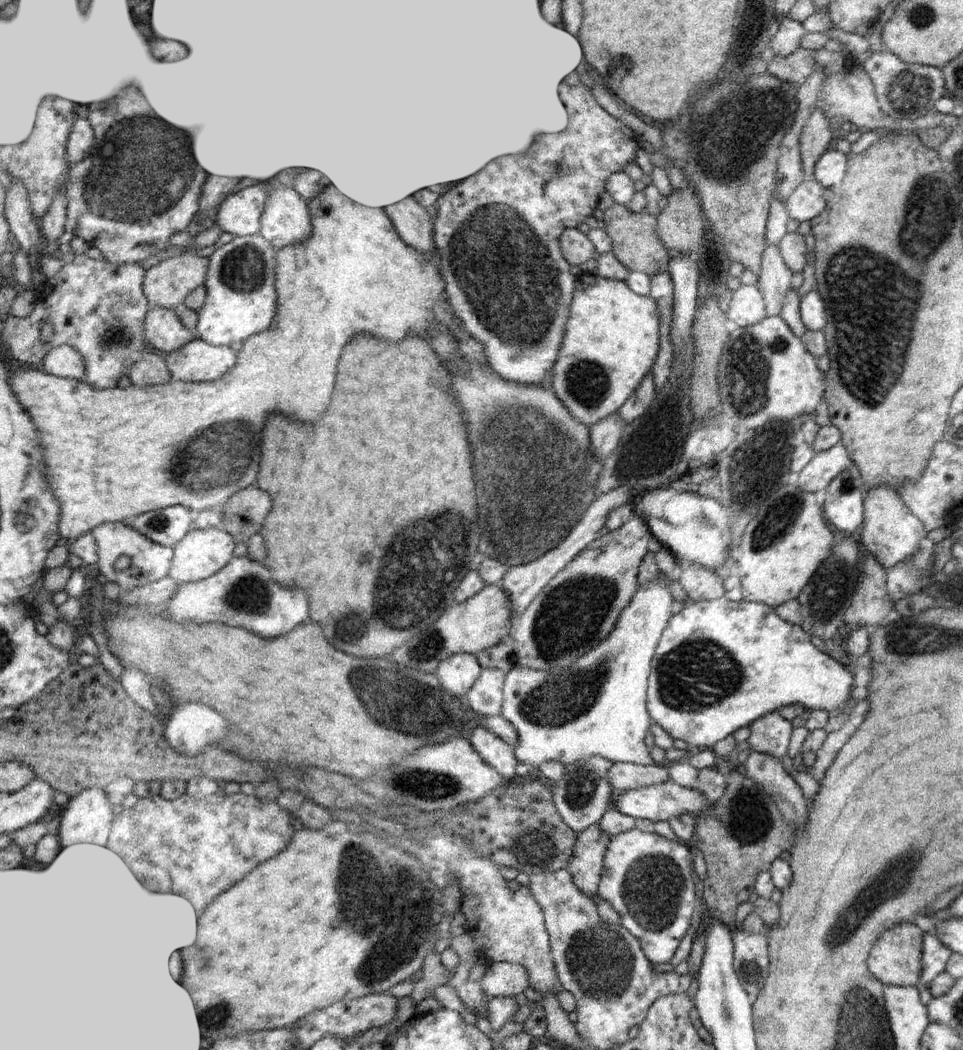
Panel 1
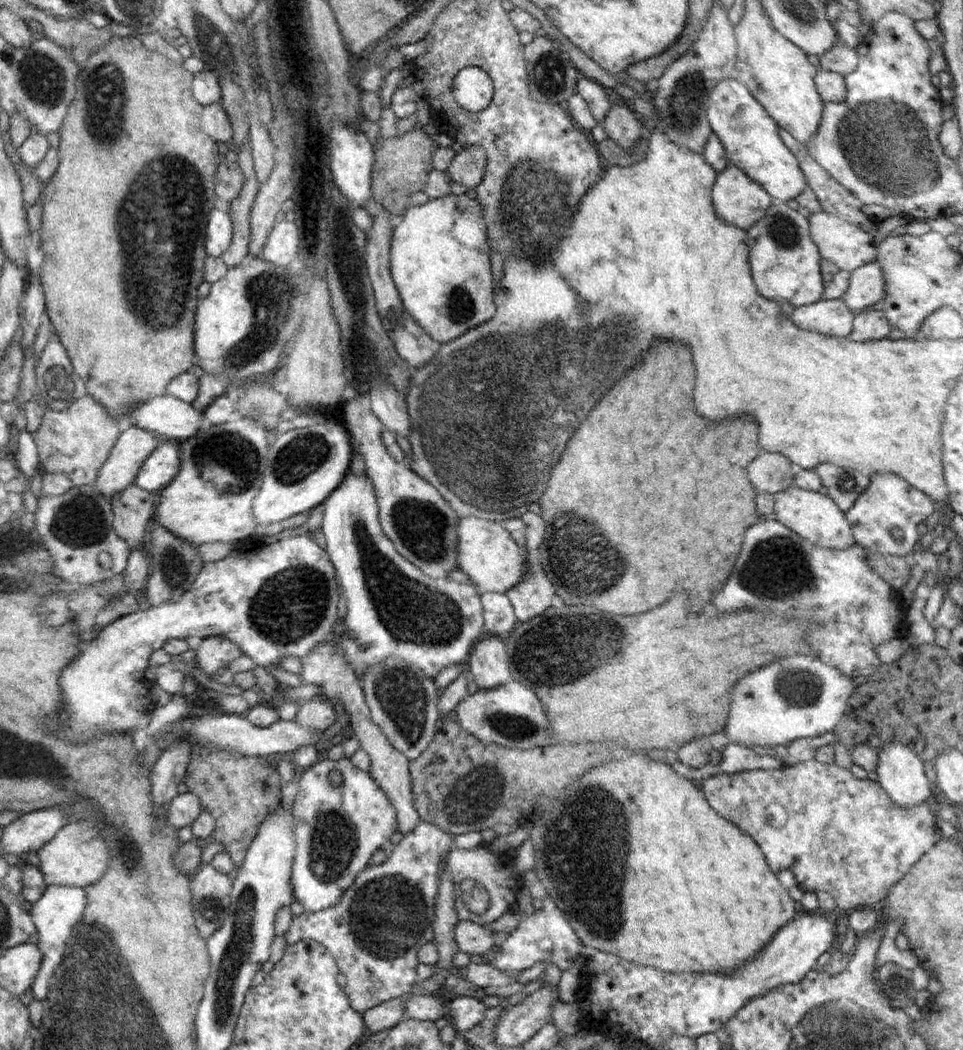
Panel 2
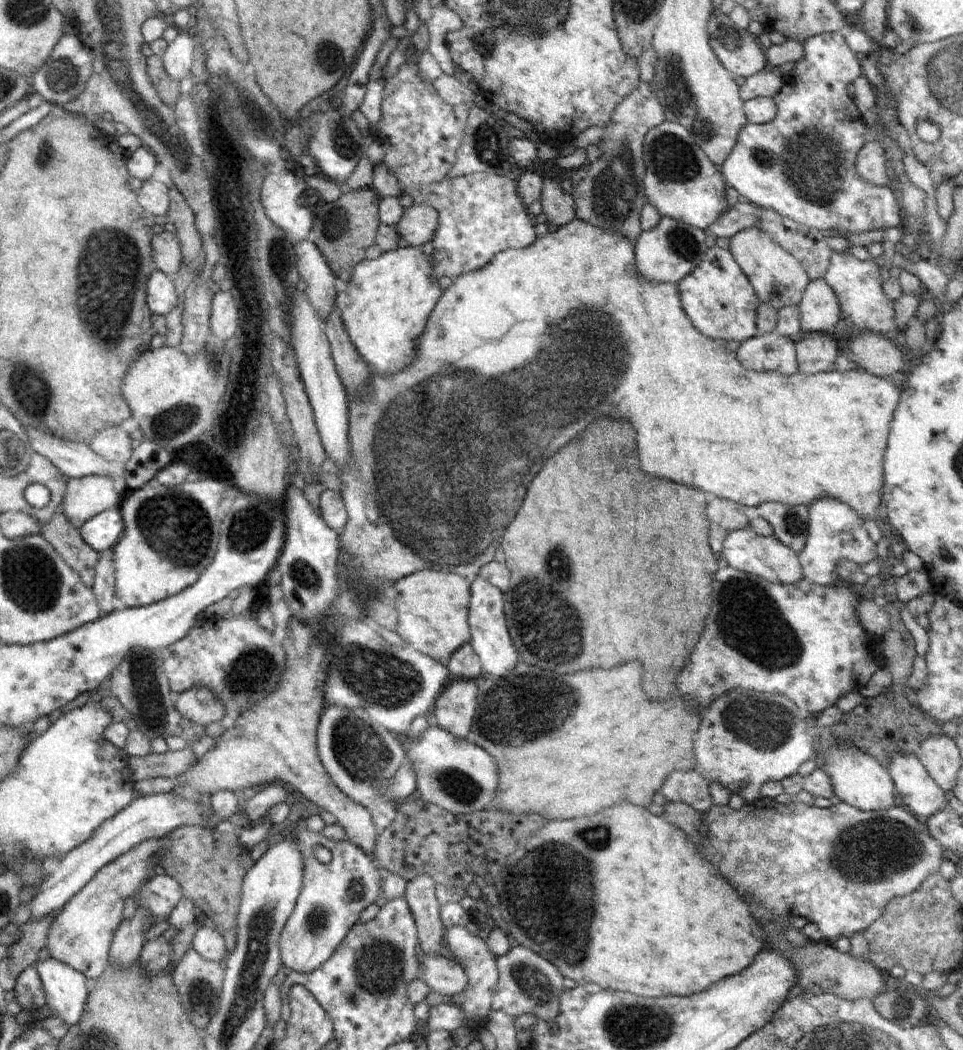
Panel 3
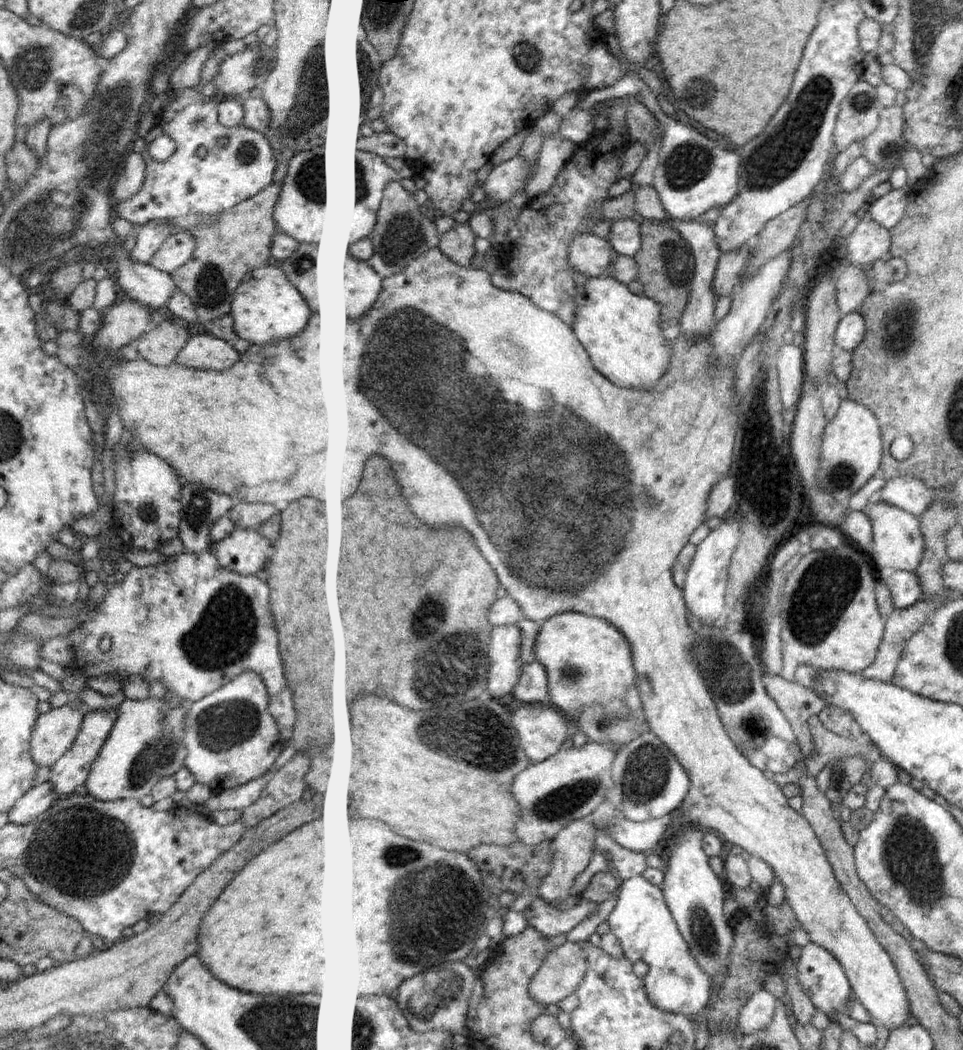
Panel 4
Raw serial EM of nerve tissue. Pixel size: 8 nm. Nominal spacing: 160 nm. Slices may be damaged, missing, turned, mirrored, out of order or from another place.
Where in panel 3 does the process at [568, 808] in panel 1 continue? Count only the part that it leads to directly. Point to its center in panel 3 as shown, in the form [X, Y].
[360, 756]

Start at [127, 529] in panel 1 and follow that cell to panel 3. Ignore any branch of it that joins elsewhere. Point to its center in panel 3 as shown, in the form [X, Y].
[836, 533]

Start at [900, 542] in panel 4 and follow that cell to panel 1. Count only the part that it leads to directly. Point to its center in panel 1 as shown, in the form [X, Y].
[891, 532]

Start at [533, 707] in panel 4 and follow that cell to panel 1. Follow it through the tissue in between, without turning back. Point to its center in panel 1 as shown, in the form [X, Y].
[491, 748]

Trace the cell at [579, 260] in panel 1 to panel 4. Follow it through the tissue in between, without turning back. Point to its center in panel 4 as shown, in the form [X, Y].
[589, 254]

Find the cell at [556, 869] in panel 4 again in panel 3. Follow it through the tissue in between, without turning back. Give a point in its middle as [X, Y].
[421, 890]

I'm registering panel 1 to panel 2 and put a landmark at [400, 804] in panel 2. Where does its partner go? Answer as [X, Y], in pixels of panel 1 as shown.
[588, 862]

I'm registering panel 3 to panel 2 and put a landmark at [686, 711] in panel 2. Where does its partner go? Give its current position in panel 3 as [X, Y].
[658, 763]

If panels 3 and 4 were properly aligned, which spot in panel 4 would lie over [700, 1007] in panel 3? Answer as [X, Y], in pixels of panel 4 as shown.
[239, 1013]

